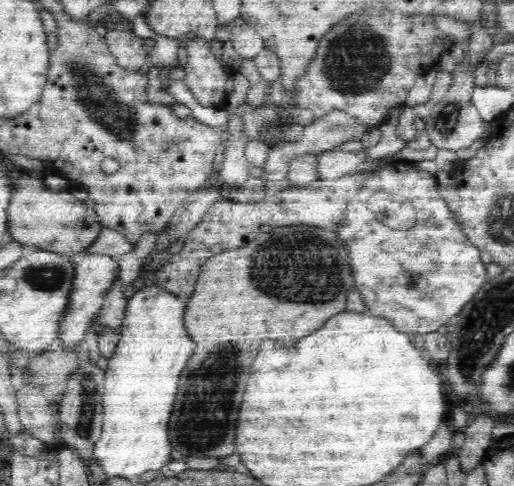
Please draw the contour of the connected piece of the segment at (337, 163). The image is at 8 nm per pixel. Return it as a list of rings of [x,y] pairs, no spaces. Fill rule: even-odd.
[[[329,150],[318,154],[317,180],[327,181],[339,179],[343,175],[354,174],[367,161],[366,150],[343,152]]]

